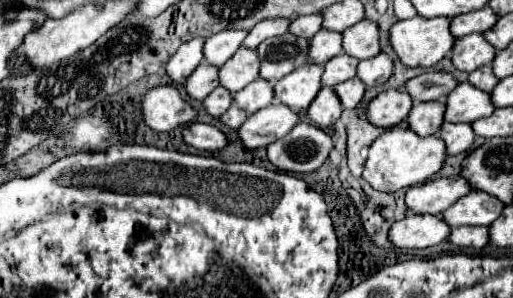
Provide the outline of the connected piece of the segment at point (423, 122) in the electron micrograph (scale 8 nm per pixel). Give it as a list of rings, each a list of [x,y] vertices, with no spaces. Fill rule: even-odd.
[[[418,102],[412,106],[408,114],[410,128],[420,136],[432,136],[440,132],[440,126],[444,124],[444,112],[446,102]]]

